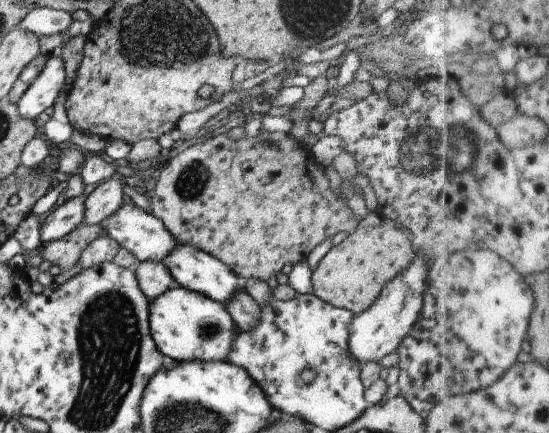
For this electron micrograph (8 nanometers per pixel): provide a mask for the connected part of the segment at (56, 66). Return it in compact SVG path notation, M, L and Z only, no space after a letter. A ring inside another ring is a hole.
M49 57L42 72L18 100L16 105L19 115L22 118L38 122L38 115L49 106L54 106L64 85L64 61L61 57Z

